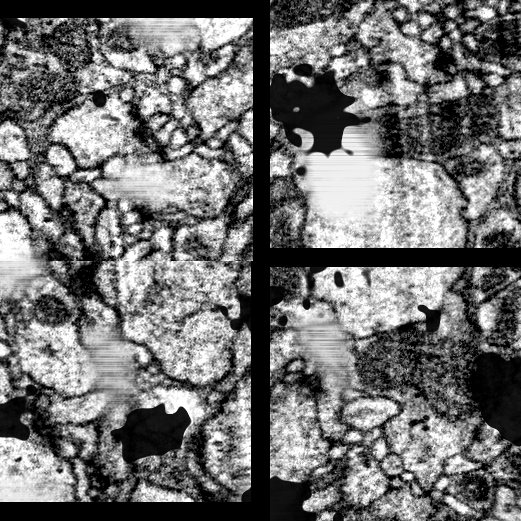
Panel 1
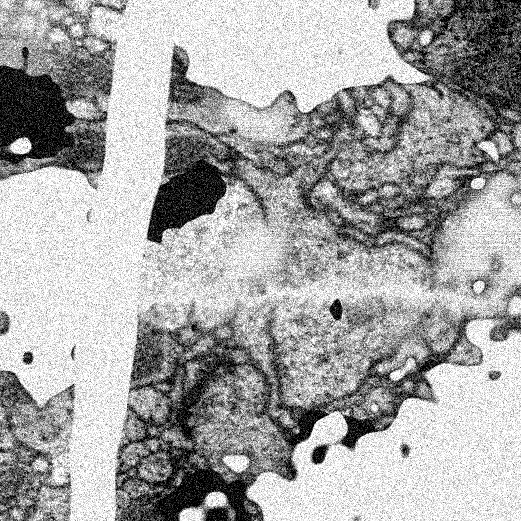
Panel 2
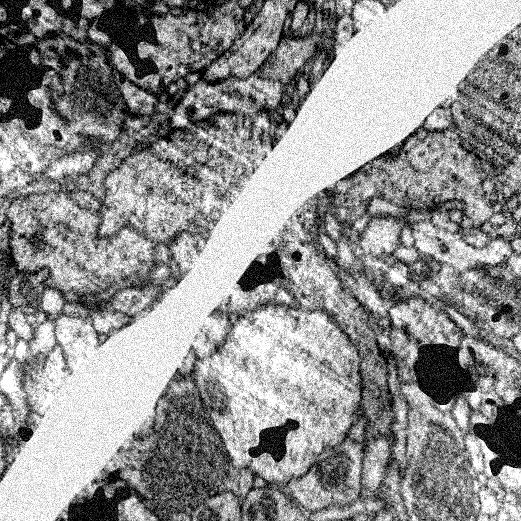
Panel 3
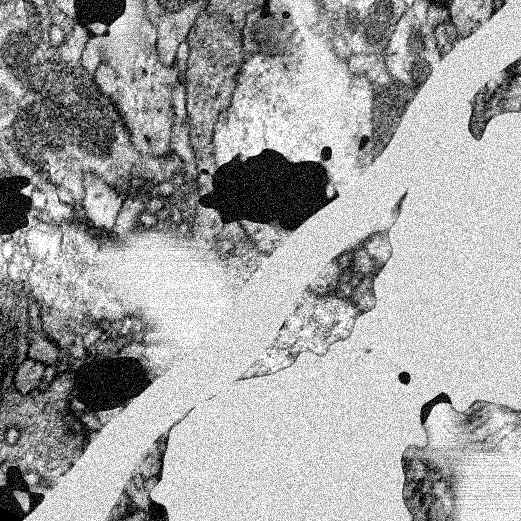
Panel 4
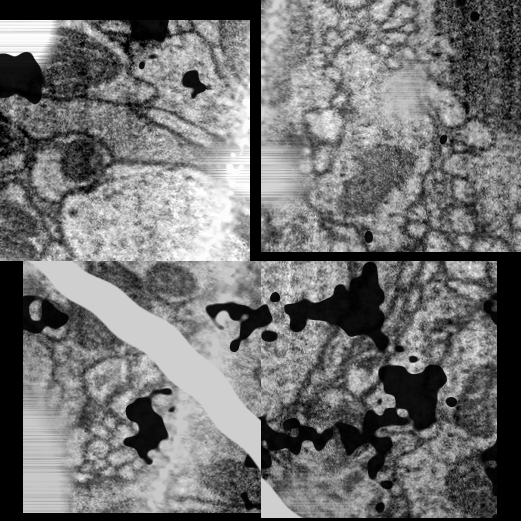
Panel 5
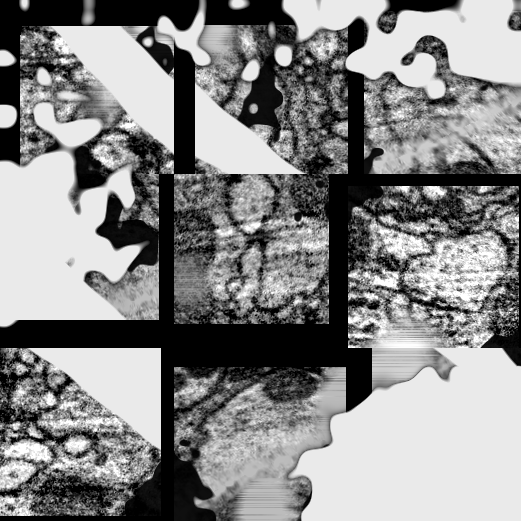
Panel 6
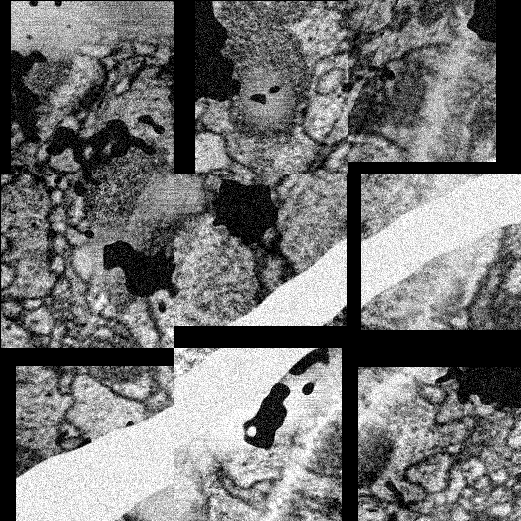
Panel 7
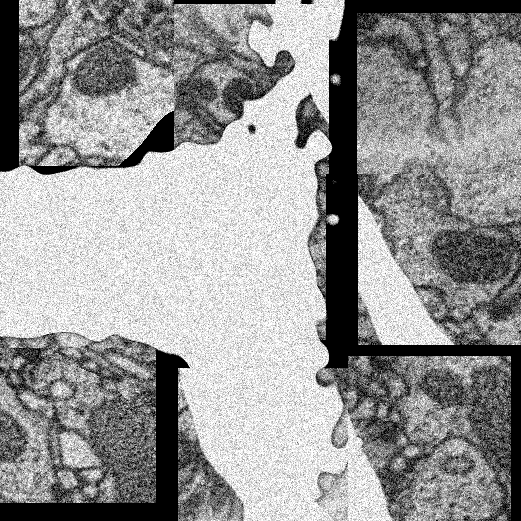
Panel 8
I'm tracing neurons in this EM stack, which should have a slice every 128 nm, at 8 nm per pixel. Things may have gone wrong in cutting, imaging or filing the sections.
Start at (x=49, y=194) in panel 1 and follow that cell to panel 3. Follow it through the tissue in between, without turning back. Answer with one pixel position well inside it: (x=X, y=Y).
(x=289, y=56)

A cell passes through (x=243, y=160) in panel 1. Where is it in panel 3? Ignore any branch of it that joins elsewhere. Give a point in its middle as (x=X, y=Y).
(x=218, y=176)

